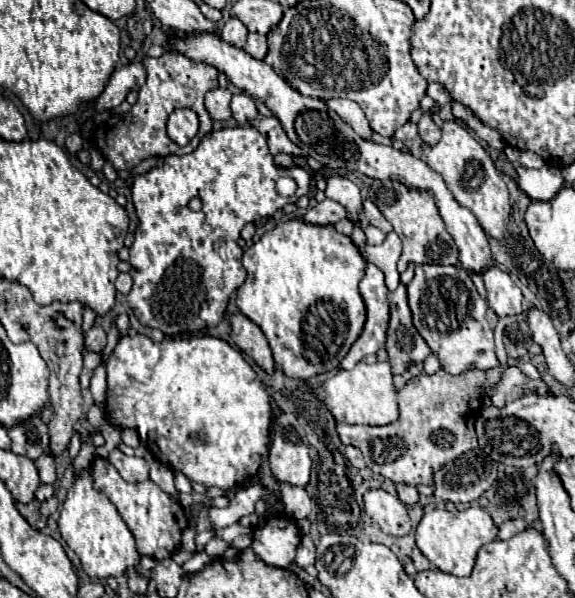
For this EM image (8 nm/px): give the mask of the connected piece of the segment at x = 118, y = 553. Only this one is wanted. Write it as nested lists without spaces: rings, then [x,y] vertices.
[[[85,470],[81,478],[73,482],[63,502],[57,526],[63,540],[81,558],[81,566],[89,574],[89,578],[97,578],[97,580],[105,580],[111,576],[117,578],[127,570],[139,566],[141,556],[135,550],[133,534],[129,532],[127,524],[119,516],[117,508],[111,504],[111,500],[103,492],[93,490],[89,470]]]

